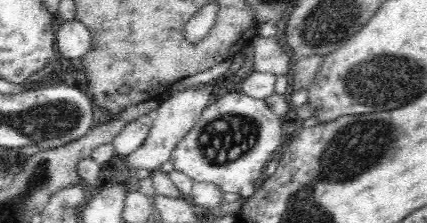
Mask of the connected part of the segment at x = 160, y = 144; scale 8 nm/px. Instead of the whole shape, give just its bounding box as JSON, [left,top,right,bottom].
[119,85,213,171]

